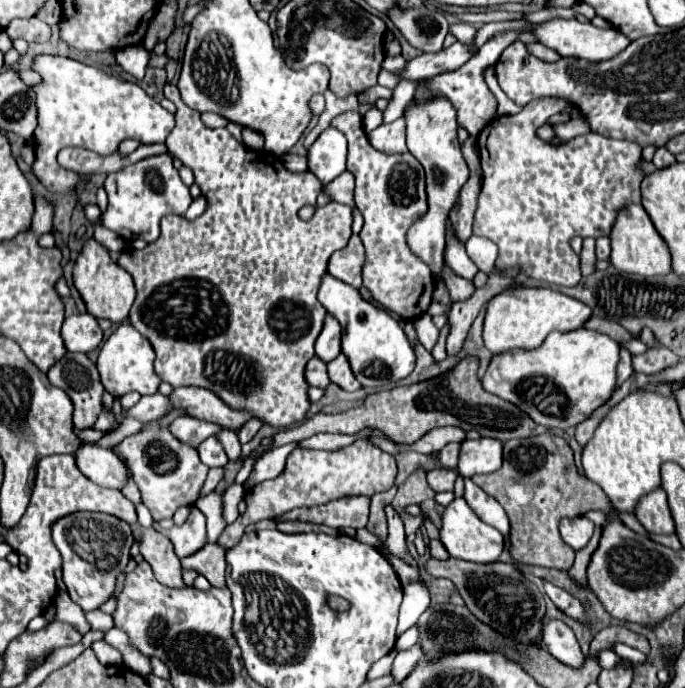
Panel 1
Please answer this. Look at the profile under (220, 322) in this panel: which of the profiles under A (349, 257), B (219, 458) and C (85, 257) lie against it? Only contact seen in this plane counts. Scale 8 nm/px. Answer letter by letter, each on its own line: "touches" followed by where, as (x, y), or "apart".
A: touches (337, 250)
B: apart
C: touches (134, 286)

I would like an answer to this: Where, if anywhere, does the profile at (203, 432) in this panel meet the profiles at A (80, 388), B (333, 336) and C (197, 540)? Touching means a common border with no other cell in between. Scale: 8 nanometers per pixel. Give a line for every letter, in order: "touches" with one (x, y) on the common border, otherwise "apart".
A: apart
B: apart
C: apart

